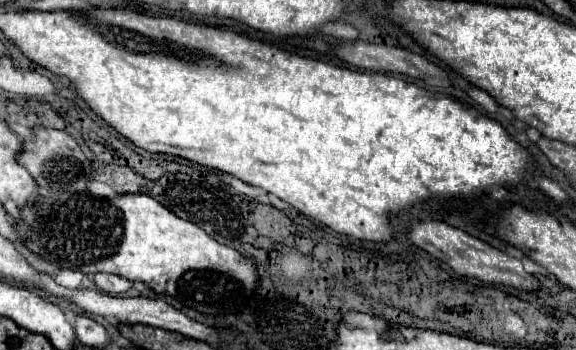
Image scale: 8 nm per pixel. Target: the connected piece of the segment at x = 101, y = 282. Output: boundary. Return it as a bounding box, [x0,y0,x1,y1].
[93,272,133,294]

